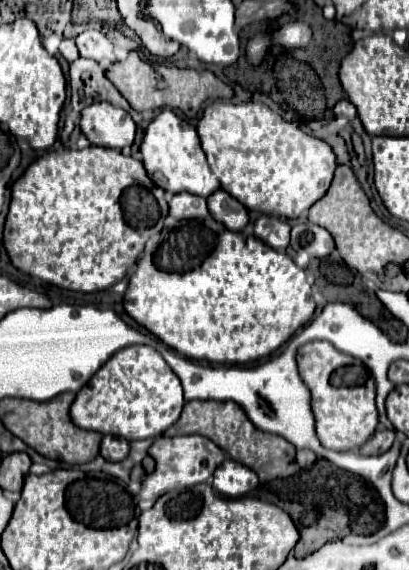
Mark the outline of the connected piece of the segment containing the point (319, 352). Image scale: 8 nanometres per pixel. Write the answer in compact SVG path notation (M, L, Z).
M310 341L298 349L298 371L302 381L312 393L312 413L316 417L316 435L326 449L334 451L352 451L358 449L364 441L368 441L378 425L378 411L376 411L376 389L374 379L368 377L362 385L346 385L334 387L330 383L330 375L338 367L354 365L354 357L340 353L328 341Z

